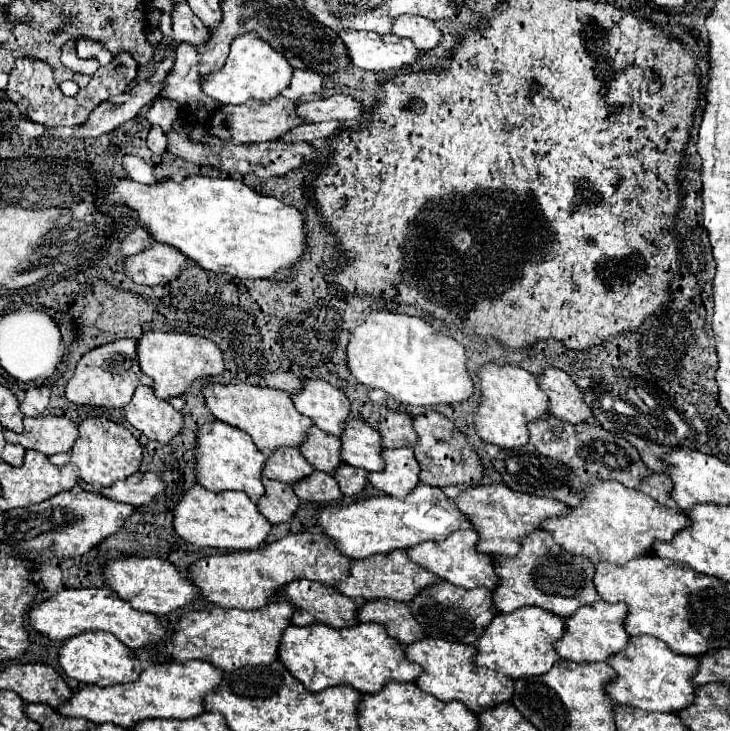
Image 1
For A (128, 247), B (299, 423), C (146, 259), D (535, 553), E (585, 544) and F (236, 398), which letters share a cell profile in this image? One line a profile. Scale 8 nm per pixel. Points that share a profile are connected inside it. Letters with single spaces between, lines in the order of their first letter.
A
B F
C
D
E

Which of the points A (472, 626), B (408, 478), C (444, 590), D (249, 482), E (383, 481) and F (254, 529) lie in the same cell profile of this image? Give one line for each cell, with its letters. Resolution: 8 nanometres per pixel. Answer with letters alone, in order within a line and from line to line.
A C
B E
D
F

